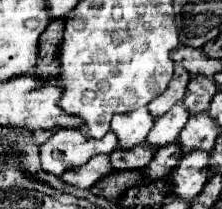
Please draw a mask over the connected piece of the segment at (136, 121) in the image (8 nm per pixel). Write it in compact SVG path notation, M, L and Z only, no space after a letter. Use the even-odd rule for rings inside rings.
M139 107L131 113L115 115L111 119L111 131L117 135L119 147L129 149L145 143L153 123L155 123L155 117L151 115L151 111L147 107Z

